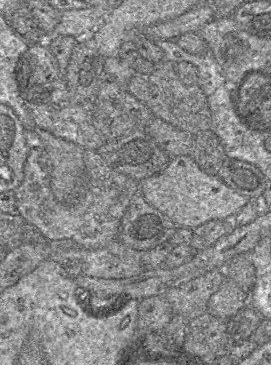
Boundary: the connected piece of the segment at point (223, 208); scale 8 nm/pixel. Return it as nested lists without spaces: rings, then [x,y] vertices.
[[[190,155],[174,157],[160,173],[139,182],[139,192],[178,228],[196,229],[214,220],[232,220],[249,199],[228,187],[218,176],[204,173]]]

